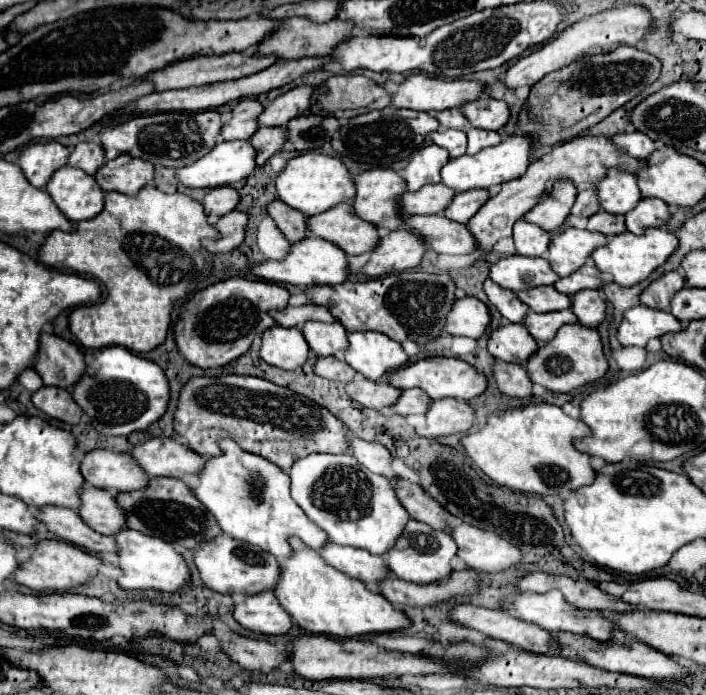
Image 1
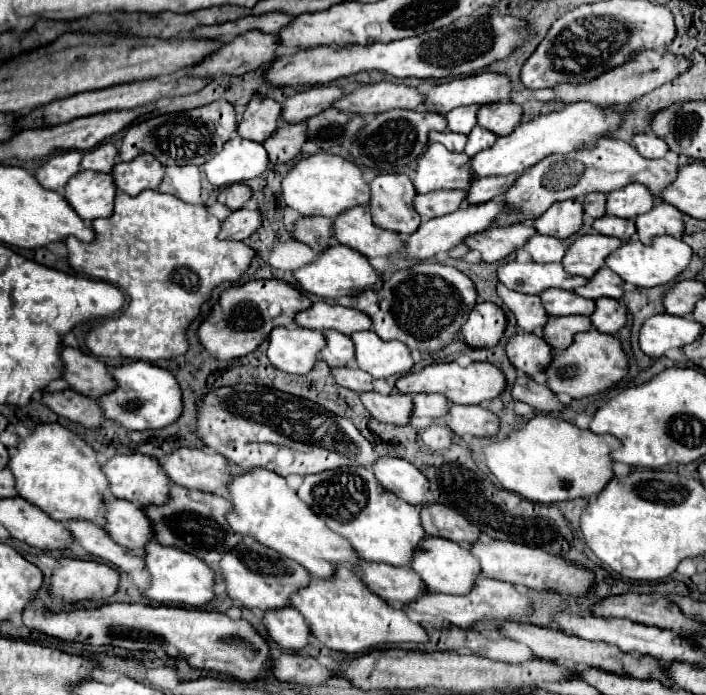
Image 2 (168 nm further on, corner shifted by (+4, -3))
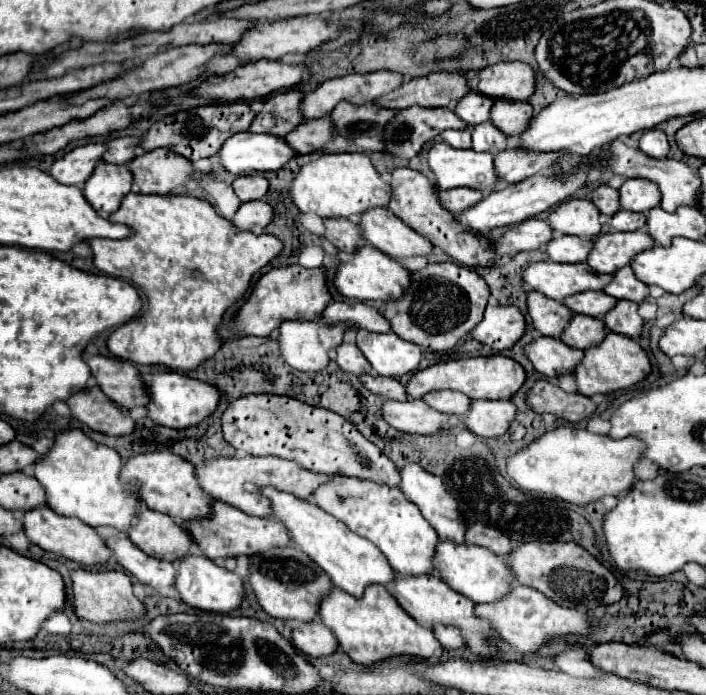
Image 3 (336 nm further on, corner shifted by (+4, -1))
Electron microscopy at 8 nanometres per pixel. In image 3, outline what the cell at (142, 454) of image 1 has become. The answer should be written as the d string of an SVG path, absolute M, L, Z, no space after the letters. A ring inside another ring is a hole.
M245 455L245 457L219 457L219 459L207 459L205 463L199 463L195 465L195 477L199 481L199 485L203 487L203 491L217 499L217 501L223 501L223 503L229 503L249 515L255 515L255 517L267 517L271 515L269 511L269 503L265 503L265 499L261 499L261 495L253 495L253 493L247 493L243 489L243 483L255 483L257 487L263 487L263 485L273 485L277 487L279 491L289 491L301 499L311 499L311 493L321 485L325 483L329 477L325 475L317 475L317 473L311 473L303 467L299 467L297 463L293 461L285 461L285 459L277 459L277 457L251 457L251 455Z

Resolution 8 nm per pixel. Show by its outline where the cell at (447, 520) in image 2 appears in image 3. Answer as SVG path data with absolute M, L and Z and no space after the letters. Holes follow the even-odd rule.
M467 523L465 541L485 547L497 555L507 555L511 551L511 541L501 531L487 527L483 523Z

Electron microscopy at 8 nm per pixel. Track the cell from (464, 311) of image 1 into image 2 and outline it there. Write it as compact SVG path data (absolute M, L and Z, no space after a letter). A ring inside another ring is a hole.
M479 301L467 323L461 327L461 339L471 347L495 347L507 327L507 317L495 303Z

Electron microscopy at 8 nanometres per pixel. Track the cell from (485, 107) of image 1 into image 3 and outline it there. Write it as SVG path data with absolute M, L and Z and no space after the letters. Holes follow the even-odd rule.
M497 99L491 109L491 123L501 129L507 137L519 135L533 117L533 107L527 101L505 101Z

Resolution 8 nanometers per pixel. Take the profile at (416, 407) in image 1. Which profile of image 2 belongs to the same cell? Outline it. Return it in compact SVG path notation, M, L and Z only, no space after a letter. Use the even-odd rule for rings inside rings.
M419 393L415 395L415 417L445 417L449 413L449 399L441 395L427 395Z

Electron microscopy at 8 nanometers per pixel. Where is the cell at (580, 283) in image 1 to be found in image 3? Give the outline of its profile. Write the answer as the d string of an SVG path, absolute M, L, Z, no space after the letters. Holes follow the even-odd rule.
M621 267L617 273L613 273L611 283L603 289L603 293L615 297L615 299L629 299L635 303L641 303L647 297L645 283L637 281L631 267Z

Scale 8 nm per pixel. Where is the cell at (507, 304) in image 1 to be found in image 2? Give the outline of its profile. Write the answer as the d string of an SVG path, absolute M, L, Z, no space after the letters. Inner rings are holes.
M497 285L497 293L503 299L503 303L511 309L511 313L517 319L517 325L523 331L537 331L545 327L545 321L549 321L549 315L545 313L545 307L541 305L541 299L535 295L525 295L507 289L505 285Z

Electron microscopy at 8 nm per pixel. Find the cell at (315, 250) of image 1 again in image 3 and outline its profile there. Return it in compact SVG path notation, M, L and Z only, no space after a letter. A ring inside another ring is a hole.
M359 247L349 261L339 263L333 285L335 289L349 301L385 301L385 299L397 299L401 291L405 291L405 285L409 285L409 271L403 269L395 259L389 259L385 253L373 249L373 247Z

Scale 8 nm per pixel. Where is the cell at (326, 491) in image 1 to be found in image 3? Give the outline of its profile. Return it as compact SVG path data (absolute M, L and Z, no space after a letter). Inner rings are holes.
M331 475L327 483L321 483L315 489L311 501L329 515L343 521L357 535L375 543L397 575L421 575L433 569L431 557L439 539L437 531L427 523L417 505L409 503L409 499L405 499L397 487L393 489L367 479Z

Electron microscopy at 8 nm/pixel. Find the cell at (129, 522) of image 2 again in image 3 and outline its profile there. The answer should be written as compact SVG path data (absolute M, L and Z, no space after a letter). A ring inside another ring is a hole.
M139 509L137 523L129 527L127 537L143 553L171 563L177 557L187 555L193 545L189 543L189 535L181 531L181 525L177 525L169 515L151 509Z

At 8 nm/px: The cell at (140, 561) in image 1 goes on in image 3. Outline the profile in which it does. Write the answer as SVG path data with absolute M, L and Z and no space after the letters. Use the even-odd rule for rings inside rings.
M185 555L177 559L177 579L175 589L181 601L189 607L209 611L209 613L229 613L241 605L243 599L243 581L233 571L215 565L211 559L201 555Z

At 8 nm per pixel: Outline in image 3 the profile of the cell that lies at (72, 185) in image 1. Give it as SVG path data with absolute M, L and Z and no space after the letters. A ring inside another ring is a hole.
M99 163L93 175L83 185L83 195L89 205L101 213L111 215L119 209L121 199L131 191L133 177L125 165Z

